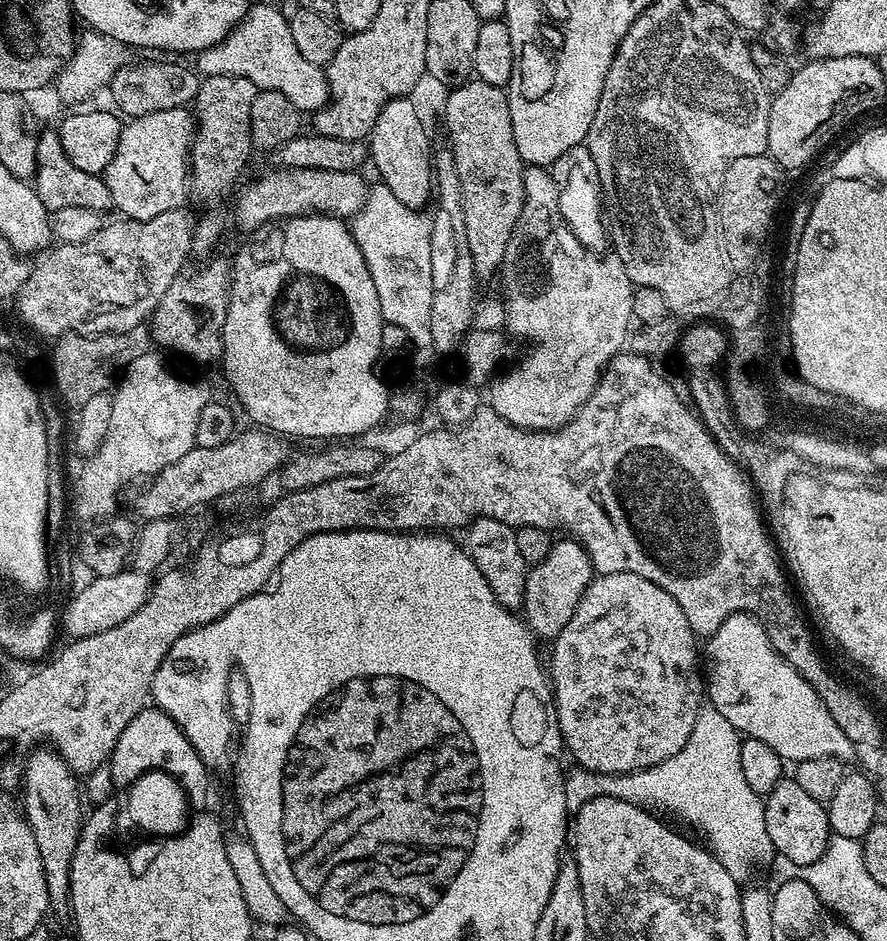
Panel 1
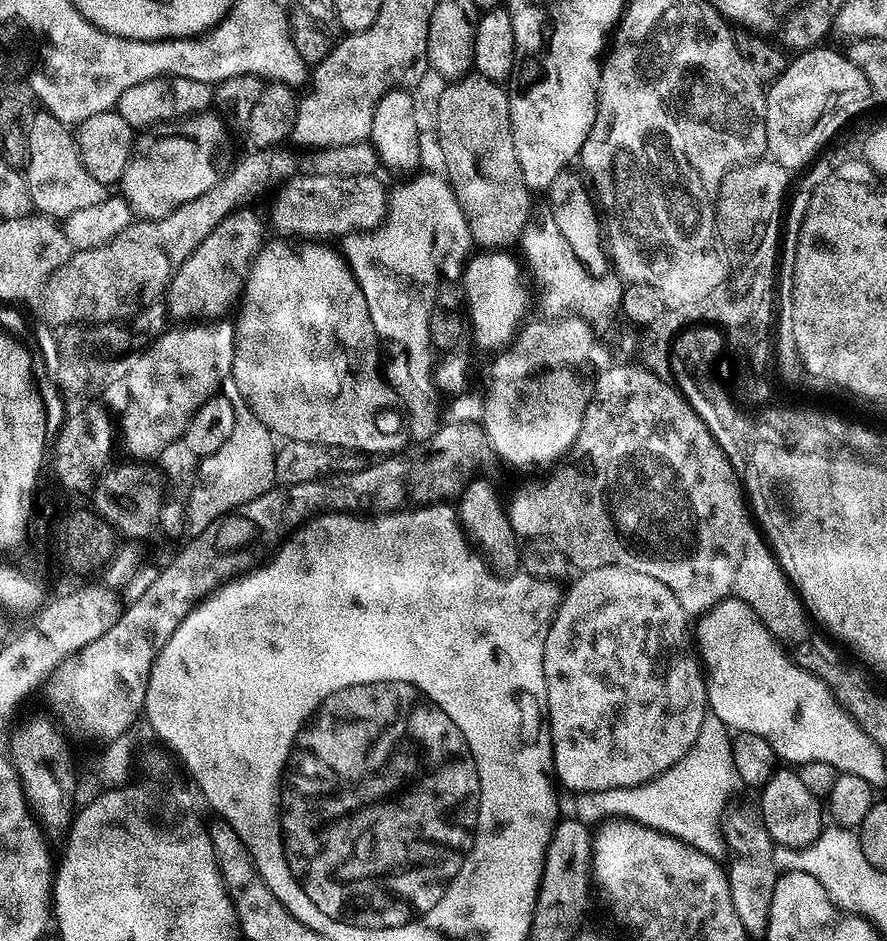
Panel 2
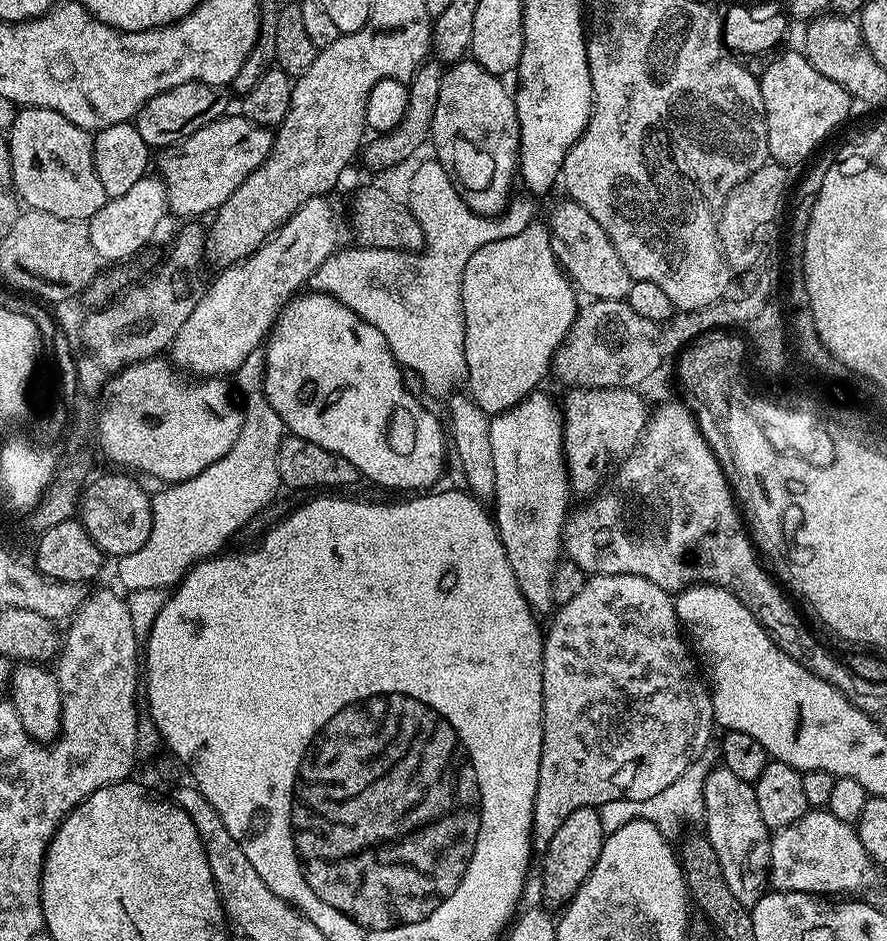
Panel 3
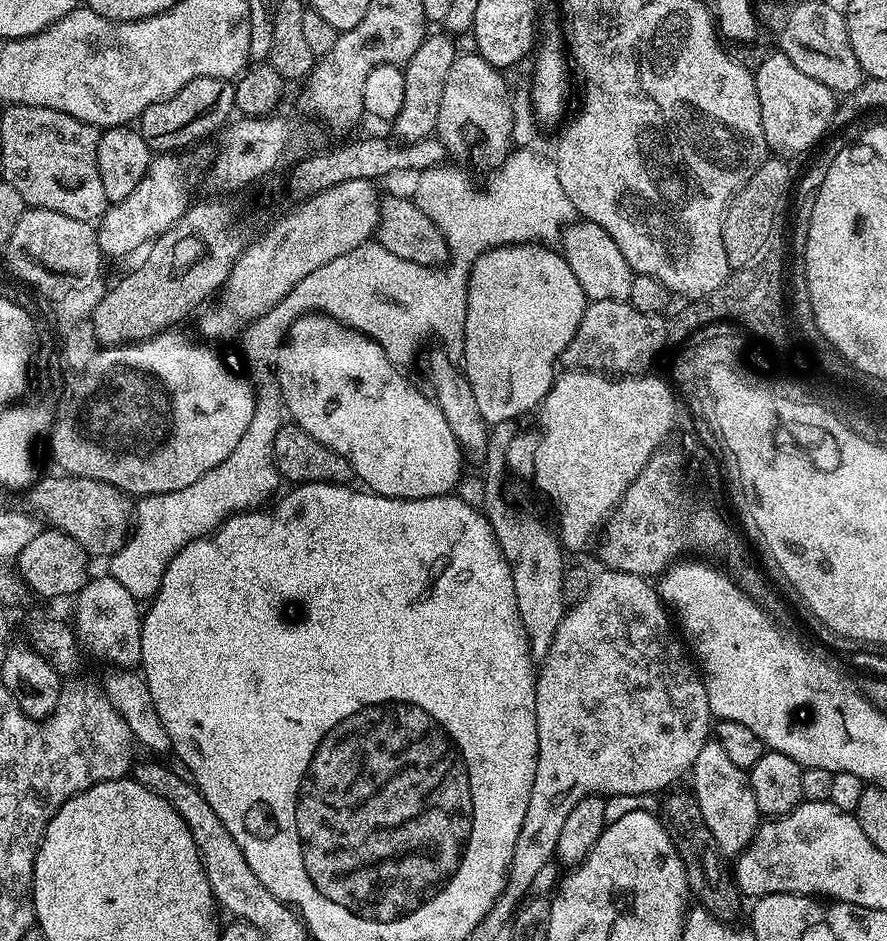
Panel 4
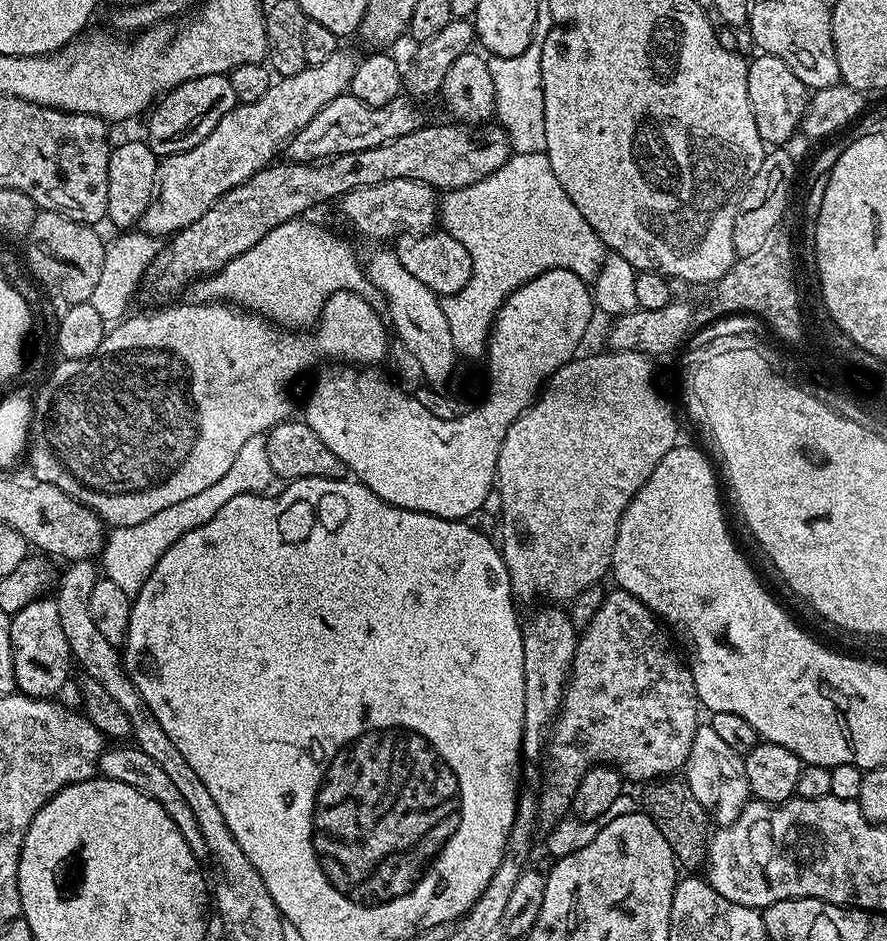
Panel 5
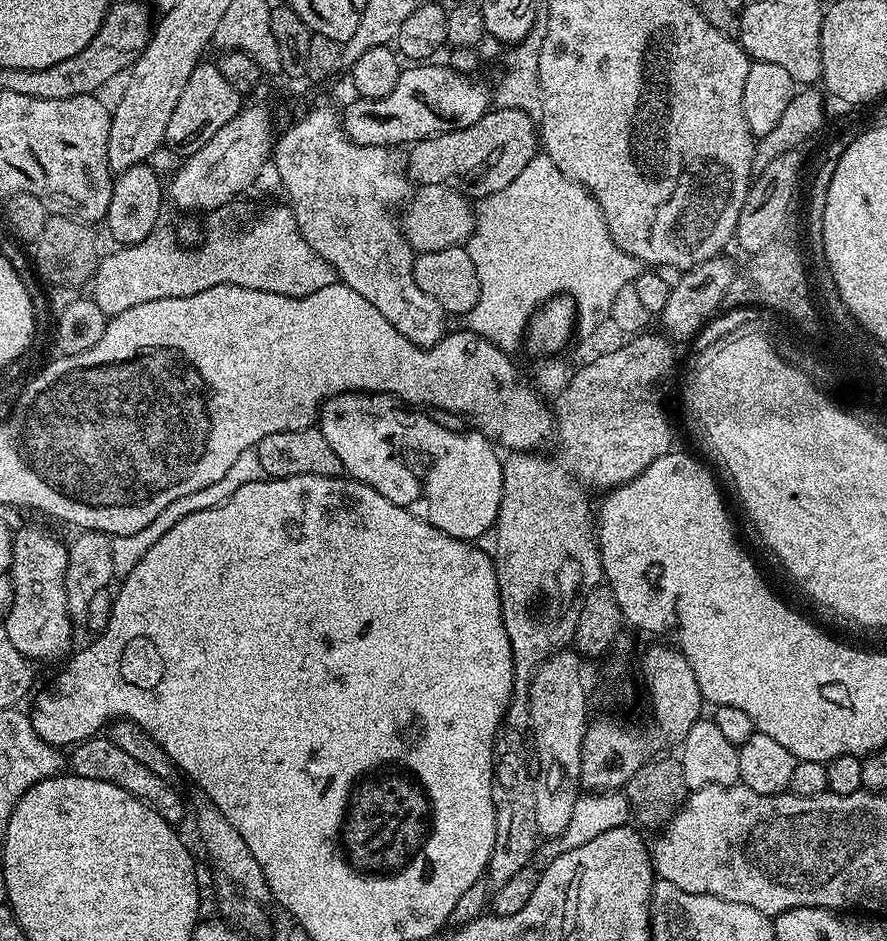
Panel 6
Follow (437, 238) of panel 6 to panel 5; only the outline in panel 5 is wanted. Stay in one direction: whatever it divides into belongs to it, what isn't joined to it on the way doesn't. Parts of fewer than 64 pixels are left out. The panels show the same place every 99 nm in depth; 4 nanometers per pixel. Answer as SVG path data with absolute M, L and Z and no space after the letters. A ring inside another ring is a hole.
M394 178L374 186L362 186L339 197L340 212L348 224L364 236L373 236L380 242L383 236L395 238L401 232L431 232L438 224L438 192L426 182L410 178Z

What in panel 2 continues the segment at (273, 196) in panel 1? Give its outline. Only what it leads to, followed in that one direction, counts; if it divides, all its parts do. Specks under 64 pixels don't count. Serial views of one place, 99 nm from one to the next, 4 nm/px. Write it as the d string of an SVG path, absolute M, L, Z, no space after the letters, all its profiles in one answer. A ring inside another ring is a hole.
M321 176L298 179L280 198L276 226L292 236L337 236L371 233L385 223L390 196L376 176Z

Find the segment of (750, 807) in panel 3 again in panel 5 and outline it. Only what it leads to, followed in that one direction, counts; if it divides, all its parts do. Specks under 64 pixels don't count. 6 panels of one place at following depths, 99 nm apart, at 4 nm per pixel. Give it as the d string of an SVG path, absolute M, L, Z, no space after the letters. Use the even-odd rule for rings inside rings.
M704 722L697 727L694 734L694 742L690 742L690 754L682 769L682 776L690 786L690 794L694 794L694 798L698 798L698 802L710 813L711 819L717 825L727 826L733 824L749 802L750 793L746 782L744 756L741 753L730 750L730 746L726 746L726 742L712 729L711 723Z

